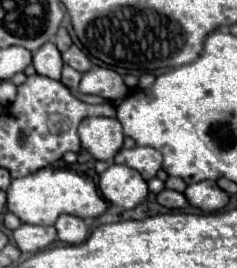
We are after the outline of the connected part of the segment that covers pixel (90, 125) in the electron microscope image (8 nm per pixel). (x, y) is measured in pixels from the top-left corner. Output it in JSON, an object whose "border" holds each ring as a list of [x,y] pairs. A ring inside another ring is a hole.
{"border":[[[84,118],[78,126],[78,136],[94,160],[104,162],[112,162],[114,154],[124,144],[122,124],[116,118]]]}

